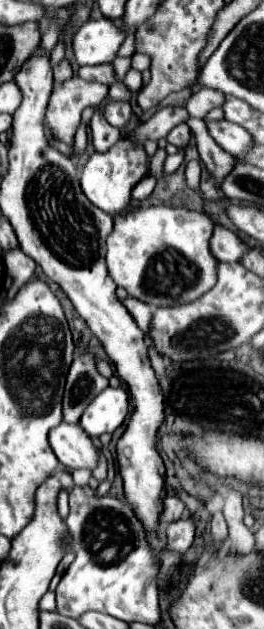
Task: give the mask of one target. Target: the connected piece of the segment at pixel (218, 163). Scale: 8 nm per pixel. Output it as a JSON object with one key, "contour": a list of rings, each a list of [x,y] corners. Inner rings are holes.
{"contour":[[[188,118],[186,124],[190,126],[194,138],[196,138],[196,146],[198,146],[198,154],[200,160],[206,164],[208,172],[214,176],[216,184],[220,184],[220,180],[232,170],[234,166],[234,156],[230,156],[228,152],[224,152],[210,136],[208,136],[208,128],[206,122],[200,118]]]}

